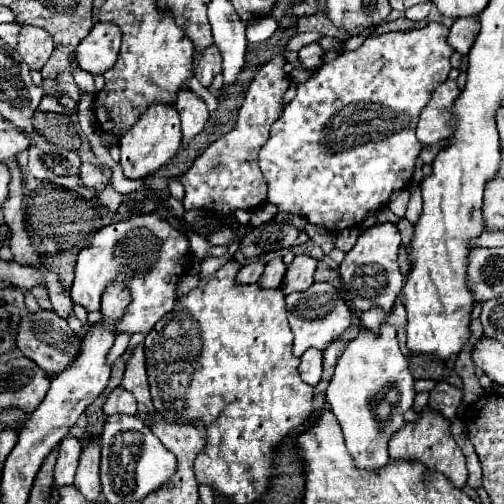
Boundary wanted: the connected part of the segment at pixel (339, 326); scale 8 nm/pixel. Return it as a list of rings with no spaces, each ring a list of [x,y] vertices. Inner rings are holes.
[[[313,283],[309,289],[301,293],[291,293],[287,297],[287,317],[289,327],[295,335],[293,341],[295,357],[301,357],[309,347],[325,351],[329,343],[333,343],[333,339],[343,335],[345,329],[351,325],[351,313],[331,283]]]

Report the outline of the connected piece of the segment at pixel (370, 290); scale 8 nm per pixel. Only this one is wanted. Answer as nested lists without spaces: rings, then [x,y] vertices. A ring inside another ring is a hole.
[[[393,223],[373,225],[371,229],[359,235],[353,249],[345,255],[343,263],[339,265],[339,273],[343,279],[343,291],[355,293],[353,305],[359,313],[369,311],[371,307],[381,307],[383,311],[391,311],[403,287],[403,275],[399,273],[399,267],[397,267],[399,245],[401,245],[401,237]]]

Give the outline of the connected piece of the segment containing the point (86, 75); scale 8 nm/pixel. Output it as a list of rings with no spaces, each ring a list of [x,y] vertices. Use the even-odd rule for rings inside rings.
[[[77,69],[75,73],[73,73],[73,77],[75,77],[75,83],[77,83],[77,87],[81,89],[81,91],[85,91],[85,93],[95,93],[95,85],[93,85],[93,75],[89,73],[89,71],[83,71],[83,69]]]

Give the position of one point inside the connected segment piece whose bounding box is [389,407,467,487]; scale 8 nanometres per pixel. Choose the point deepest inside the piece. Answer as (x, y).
(428, 440)

